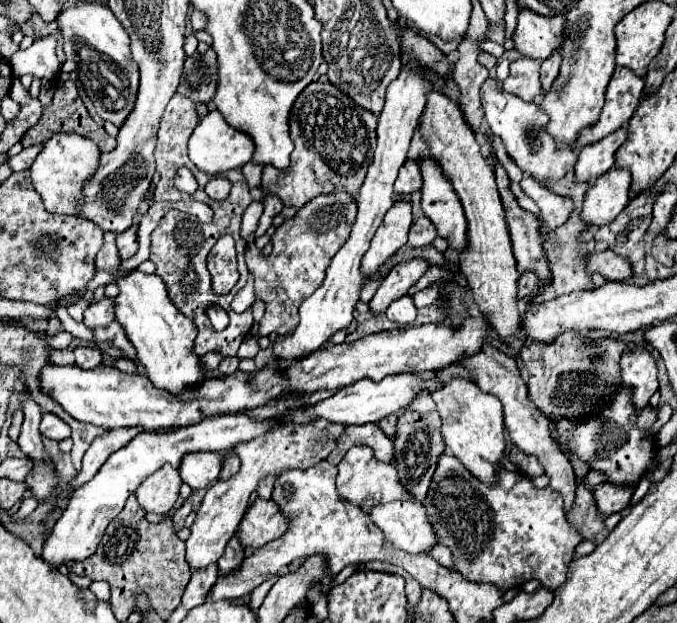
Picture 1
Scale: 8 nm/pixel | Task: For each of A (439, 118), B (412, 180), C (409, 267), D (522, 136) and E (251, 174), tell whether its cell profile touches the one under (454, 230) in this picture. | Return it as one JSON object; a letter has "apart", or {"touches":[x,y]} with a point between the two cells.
{"A":{"touches":[455,195]},"B":{"touches":[421,176]},"C":"apart","D":"apart","E":"apart"}

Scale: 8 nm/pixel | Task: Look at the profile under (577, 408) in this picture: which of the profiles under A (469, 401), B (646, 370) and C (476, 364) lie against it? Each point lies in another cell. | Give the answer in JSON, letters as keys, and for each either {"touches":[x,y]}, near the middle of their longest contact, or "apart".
{"A":"apart","B":{"touches":[619,363]},"C":{"touches":[536,406]}}

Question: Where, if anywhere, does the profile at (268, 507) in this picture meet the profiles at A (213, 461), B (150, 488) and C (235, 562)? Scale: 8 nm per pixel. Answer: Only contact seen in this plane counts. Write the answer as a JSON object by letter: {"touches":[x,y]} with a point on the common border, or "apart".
{"A":"apart","B":"apart","C":{"touches":[238,541]}}

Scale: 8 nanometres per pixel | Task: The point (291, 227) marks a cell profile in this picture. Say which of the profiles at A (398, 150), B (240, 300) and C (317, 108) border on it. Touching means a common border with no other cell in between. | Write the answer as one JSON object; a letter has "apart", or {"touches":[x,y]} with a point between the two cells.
{"A":{"touches":[325,270]},"B":{"touches":[253,283]},"C":{"touches":[328,193]}}

